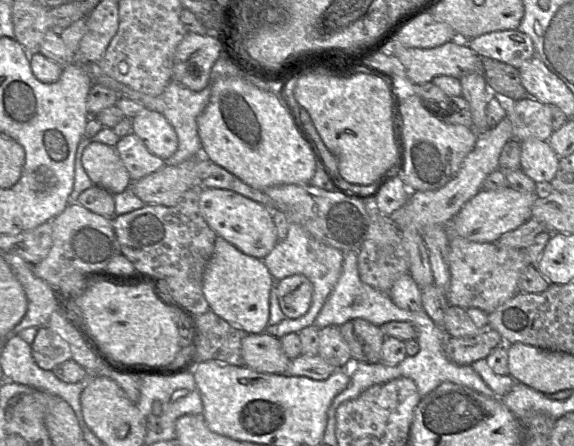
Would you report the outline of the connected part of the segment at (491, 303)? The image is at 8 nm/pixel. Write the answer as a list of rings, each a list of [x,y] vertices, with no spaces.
[[[458,235],[449,237],[450,283],[445,293],[449,305],[494,312],[518,293],[518,281],[530,264],[524,249],[505,247],[496,242],[478,243]]]

